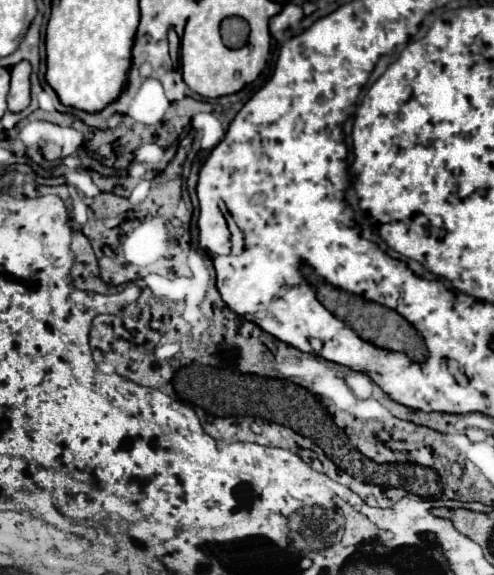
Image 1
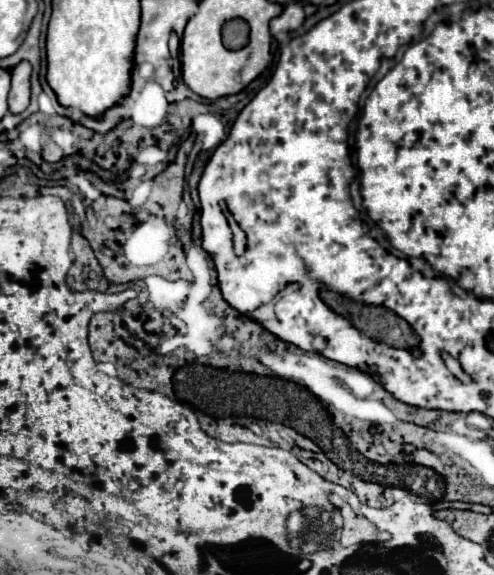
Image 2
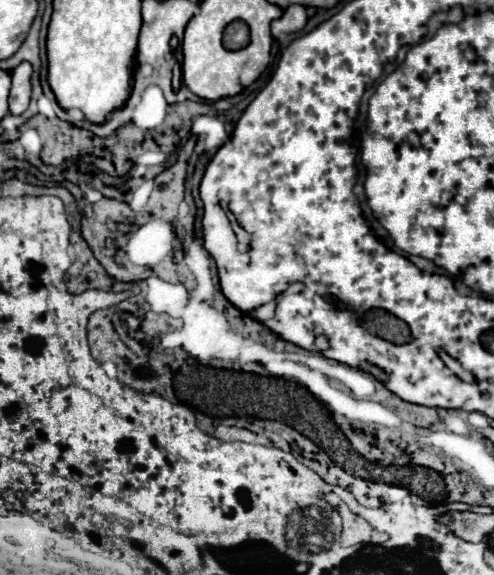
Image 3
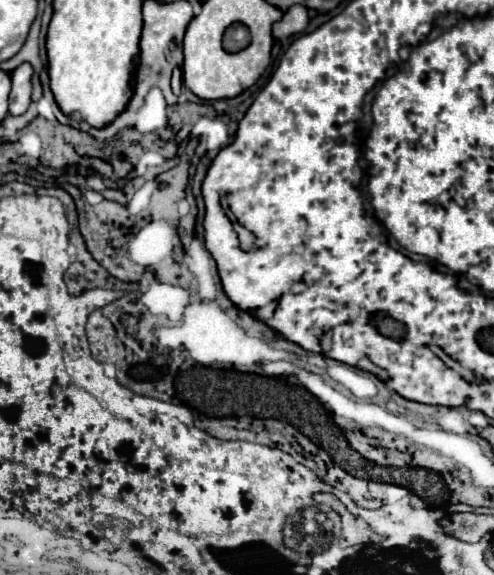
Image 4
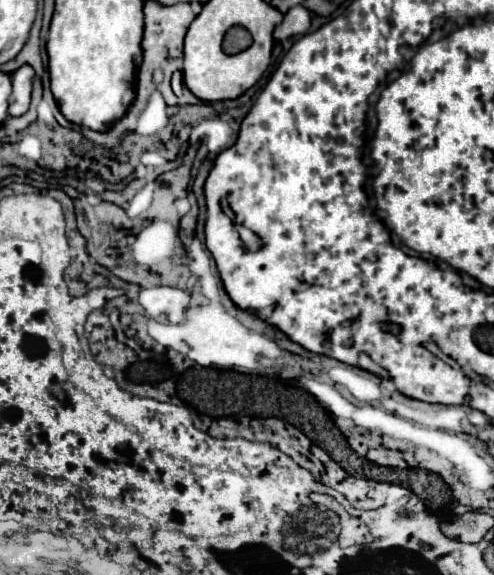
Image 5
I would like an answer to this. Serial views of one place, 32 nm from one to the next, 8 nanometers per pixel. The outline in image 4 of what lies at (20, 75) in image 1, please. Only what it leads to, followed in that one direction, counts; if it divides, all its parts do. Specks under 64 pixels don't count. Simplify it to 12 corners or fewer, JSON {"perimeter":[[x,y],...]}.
{"perimeter":[[30,64],[16,68],[10,92],[10,114],[28,110],[34,70]]}

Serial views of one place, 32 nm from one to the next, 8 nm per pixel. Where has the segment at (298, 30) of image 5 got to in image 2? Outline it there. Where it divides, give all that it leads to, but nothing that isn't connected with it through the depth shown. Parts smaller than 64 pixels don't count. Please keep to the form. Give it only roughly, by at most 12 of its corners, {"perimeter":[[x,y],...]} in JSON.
{"perimeter":[[288,4],[272,20],[270,30],[292,32],[304,24],[302,4]]}

